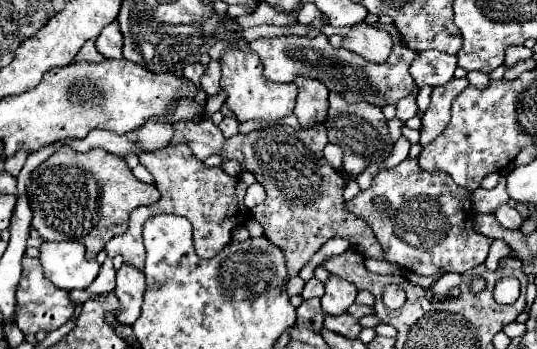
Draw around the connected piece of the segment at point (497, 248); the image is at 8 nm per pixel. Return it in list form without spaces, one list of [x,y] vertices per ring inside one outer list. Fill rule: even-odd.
[[[495,239],[495,241],[491,243],[491,251],[489,251],[489,257],[487,257],[485,265],[487,265],[487,269],[493,271],[493,269],[497,269],[497,263],[499,263],[501,257],[511,257],[511,255],[515,255],[515,251],[513,251],[505,241]]]

